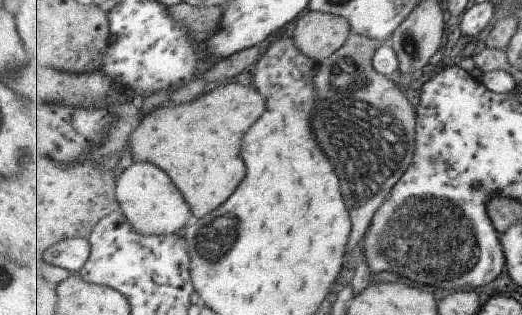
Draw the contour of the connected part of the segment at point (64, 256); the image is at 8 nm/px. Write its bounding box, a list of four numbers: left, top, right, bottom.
[45,237,91,272]

